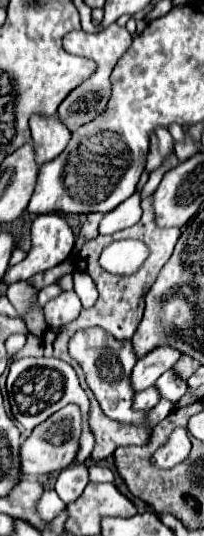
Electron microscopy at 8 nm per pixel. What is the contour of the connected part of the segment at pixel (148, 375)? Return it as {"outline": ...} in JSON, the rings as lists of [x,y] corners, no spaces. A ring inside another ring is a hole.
{"outline":[[[159,345],[147,357],[141,357],[135,365],[135,373],[131,375],[135,391],[143,391],[151,387],[167,369],[171,369],[179,361],[181,353],[169,345]]]}

